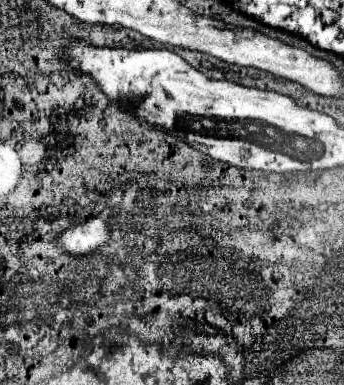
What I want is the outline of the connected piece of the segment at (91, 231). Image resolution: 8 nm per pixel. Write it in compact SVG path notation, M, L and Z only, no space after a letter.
M112 212L110 218L88 218L82 222L82 226L72 226L70 230L62 232L58 242L70 254L84 256L94 248L102 248L104 244L110 242L110 228L108 228L110 220Z

